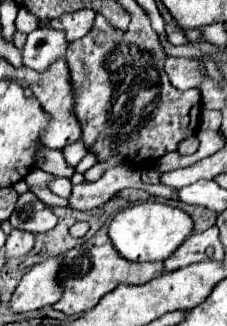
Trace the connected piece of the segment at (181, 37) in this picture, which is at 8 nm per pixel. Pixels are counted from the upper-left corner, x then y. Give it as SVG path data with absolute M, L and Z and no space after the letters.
M167 25L167 37L169 37L169 43L173 43L173 45L187 45L189 43L187 37L185 37L185 33L179 31L173 25Z

